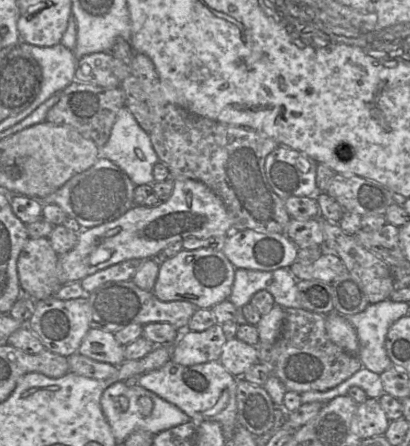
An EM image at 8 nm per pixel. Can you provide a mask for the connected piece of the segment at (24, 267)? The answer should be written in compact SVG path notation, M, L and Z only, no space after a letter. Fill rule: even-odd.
M29 238L17 260L22 293L35 301L52 297L62 287L57 277L58 259L48 238Z

